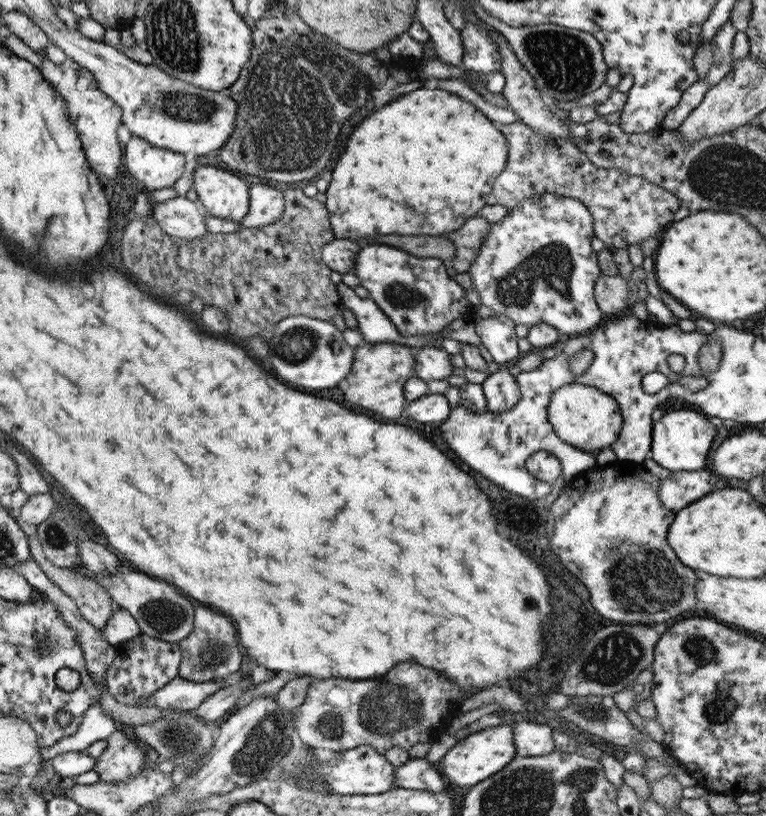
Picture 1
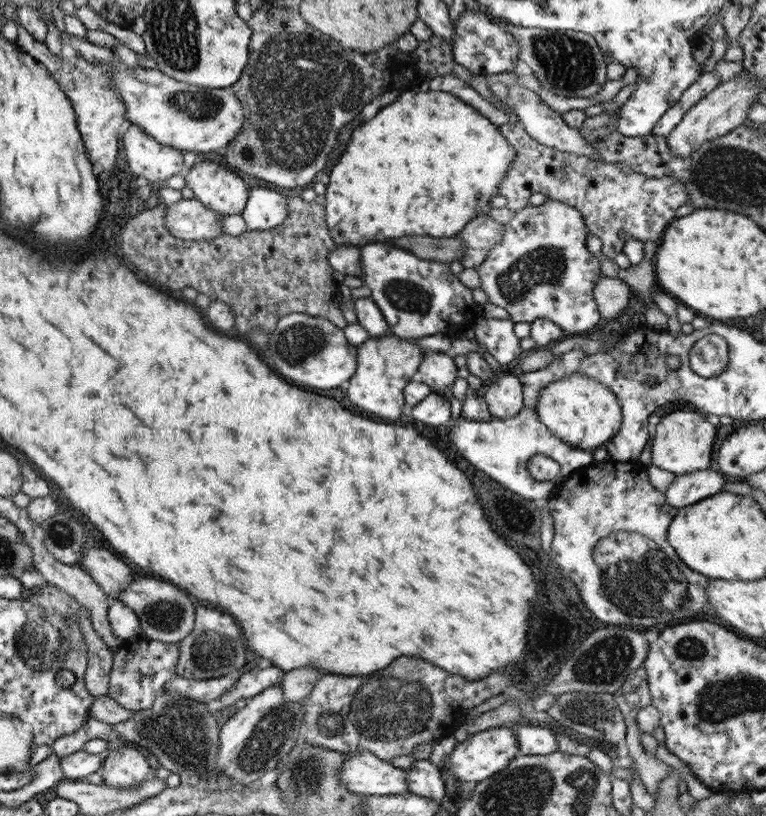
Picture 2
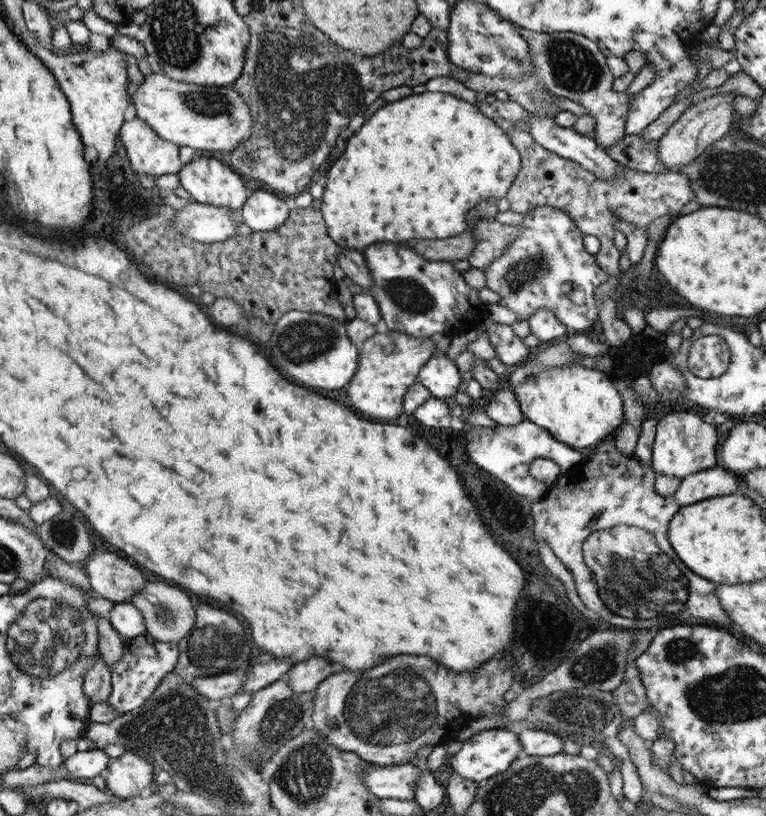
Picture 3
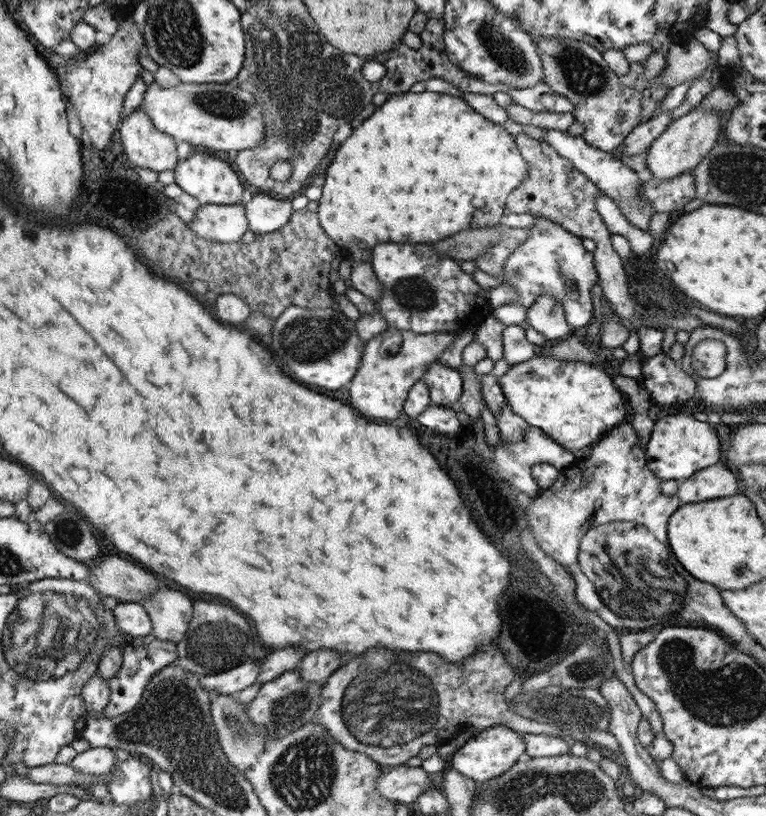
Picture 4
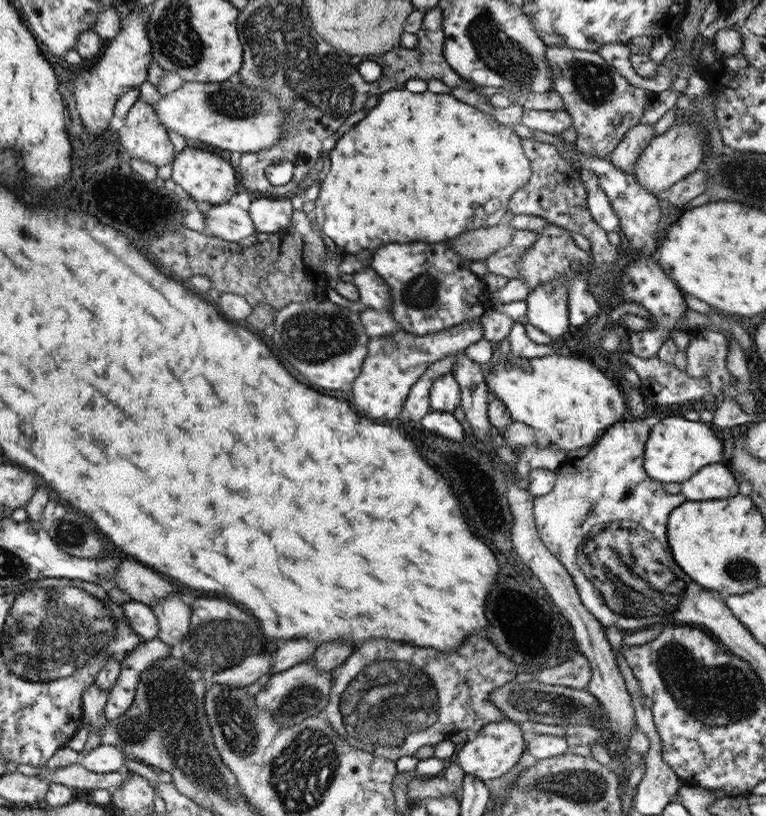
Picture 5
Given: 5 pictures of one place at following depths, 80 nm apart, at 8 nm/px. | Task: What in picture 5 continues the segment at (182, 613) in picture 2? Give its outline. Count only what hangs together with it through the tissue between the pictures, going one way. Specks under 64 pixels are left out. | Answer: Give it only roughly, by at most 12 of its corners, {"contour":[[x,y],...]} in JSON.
{"contour":[[173,594],[151,605],[157,639],[177,650],[188,634],[189,600]]}

